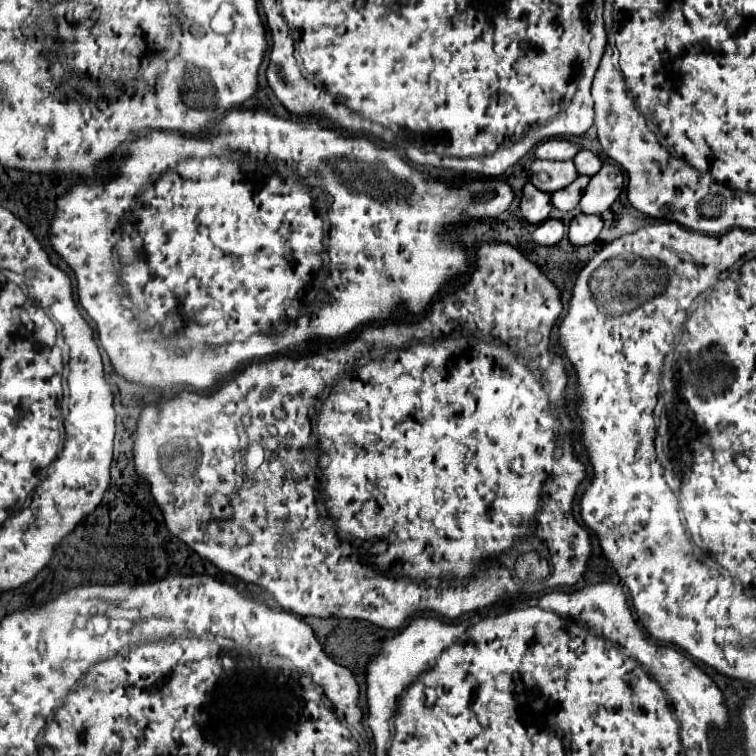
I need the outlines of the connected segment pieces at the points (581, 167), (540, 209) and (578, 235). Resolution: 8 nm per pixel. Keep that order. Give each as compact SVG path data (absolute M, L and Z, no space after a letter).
M579 150L579 152L575 154L573 162L575 162L577 172L583 174L583 176L593 176L593 174L603 166L603 162L599 160L599 156L595 156L595 154L589 152L589 150Z
M527 182L523 186L523 200L519 204L519 210L521 210L521 216L529 224L541 224L541 222L547 220L553 206L551 206L551 198L549 198L547 192L535 190L535 186L531 186Z
M577 214L567 228L567 236L569 236L569 242L573 246L585 246L585 244L591 244L599 236L601 228L603 228L601 216Z

